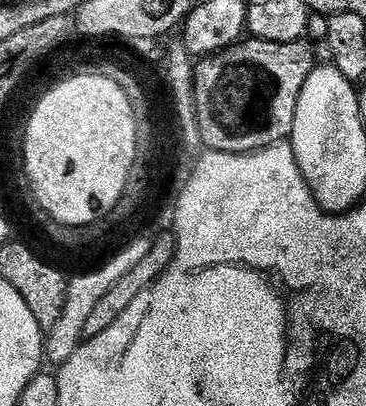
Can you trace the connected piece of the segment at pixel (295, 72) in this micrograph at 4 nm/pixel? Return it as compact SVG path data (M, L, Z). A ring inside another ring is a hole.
M246 40L246 54L256 64L264 66L272 72L276 80L276 88L272 92L272 120L266 128L266 134L260 132L256 136L250 136L248 140L240 142L240 148L244 148L244 154L253 154L256 150L264 150L268 146L279 145L283 140L289 139L290 129L294 123L294 112L298 103L298 96L302 91L304 80L314 71L316 59L314 50L306 40L292 43L268 43L255 40Z

